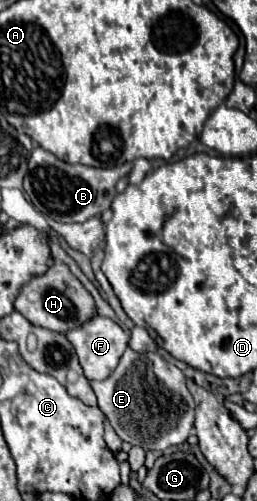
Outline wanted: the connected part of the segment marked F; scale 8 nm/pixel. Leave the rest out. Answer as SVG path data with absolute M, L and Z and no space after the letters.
M93 317L79 329L69 331L67 339L75 347L89 381L107 379L129 343L129 335L107 317Z

